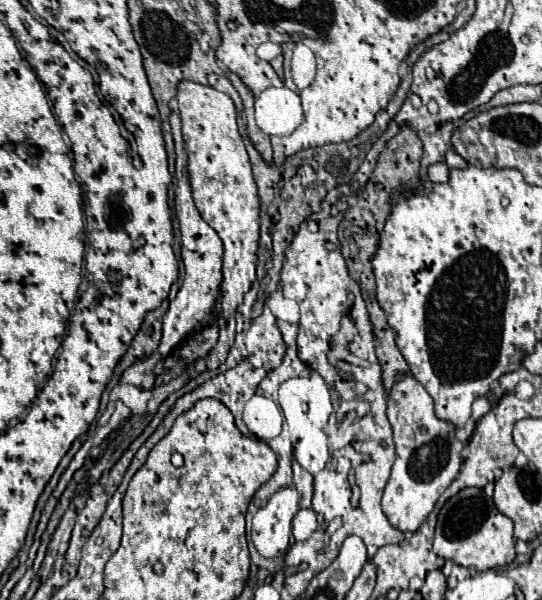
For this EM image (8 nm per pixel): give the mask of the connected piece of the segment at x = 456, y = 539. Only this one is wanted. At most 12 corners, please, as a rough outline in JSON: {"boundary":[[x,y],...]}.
{"boundary":[[480,488],[438,514],[434,552],[490,570],[516,558],[512,520]]}

